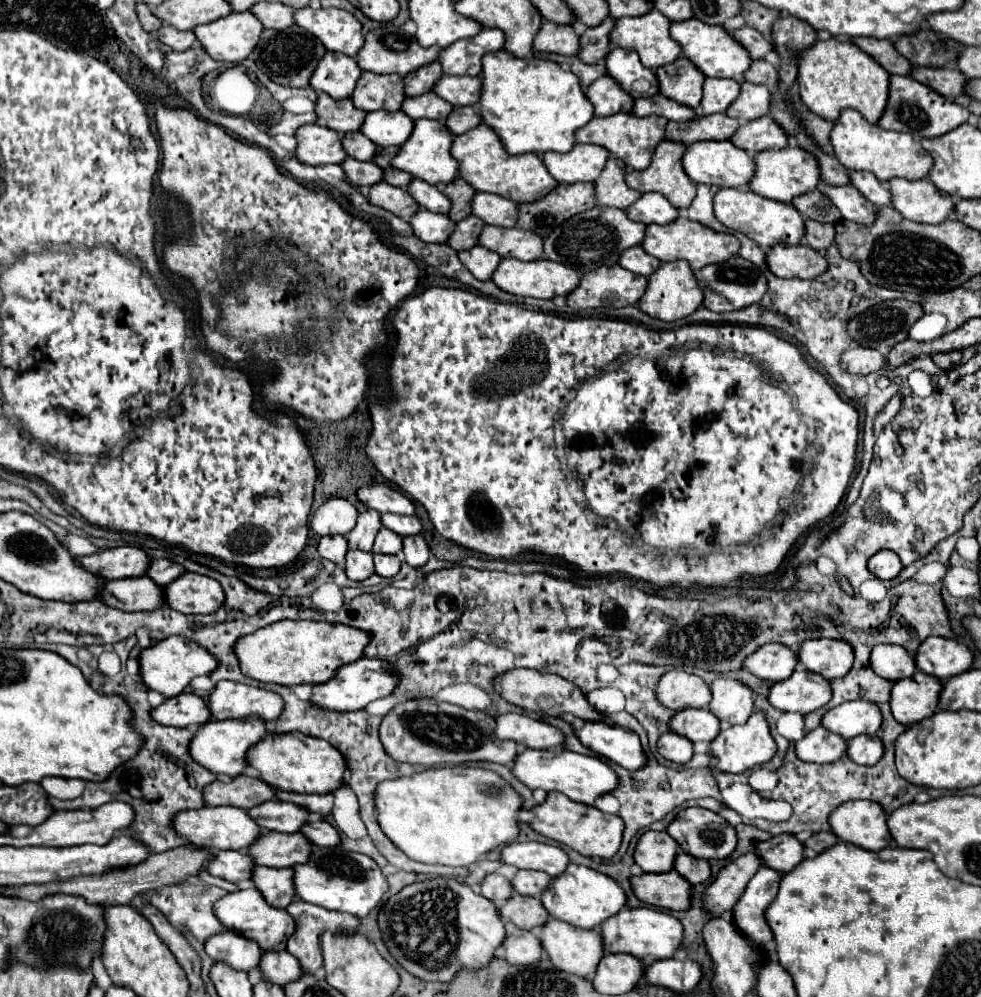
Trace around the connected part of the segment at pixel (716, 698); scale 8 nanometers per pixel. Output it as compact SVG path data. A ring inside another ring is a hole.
M717 678L711 684L713 700L709 710L727 726L745 724L753 714L753 692L743 682L733 678Z

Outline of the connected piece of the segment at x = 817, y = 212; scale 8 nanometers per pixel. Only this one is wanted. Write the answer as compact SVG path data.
M811 190L811 192L805 192L797 198L793 198L791 204L797 208L797 212L801 212L803 218L811 218L817 222L831 222L831 224L841 220L839 210L831 204L831 200L827 200L817 190Z

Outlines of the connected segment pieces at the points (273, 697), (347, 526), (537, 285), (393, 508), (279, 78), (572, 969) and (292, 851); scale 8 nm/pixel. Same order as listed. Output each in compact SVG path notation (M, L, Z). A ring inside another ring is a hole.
M229 680L219 682L217 690L209 698L211 714L217 720L247 718L251 714L257 714L263 720L271 722L281 716L283 704L283 698L275 692Z
M331 498L315 510L311 518L311 530L317 536L333 536L333 534L345 536L355 526L355 520L357 510L349 500Z
M503 258L499 262L499 266L495 268L491 280L503 290L509 292L513 296L531 296L531 298L553 298L557 294L567 296L569 292L573 292L573 288L577 288L579 284L579 276L573 268L567 268L559 262L551 262L551 260L531 260L531 262L521 262L521 260L513 260L513 258Z
M371 484L357 490L359 502L363 502L369 510L377 510L379 514L415 514L413 502L403 496L401 492L385 486L385 484Z
M289 26L285 30L265 30L261 32L261 40L257 42L257 48L251 52L251 60L277 84L281 86L293 86L293 88L305 88L309 86L309 78L325 54L323 44L309 32L305 32L299 26Z
M549 918L549 922L543 926L541 944L557 968L561 968L563 972L581 976L581 978L593 978L593 972L597 972L597 964L601 962L601 956L605 956L603 938L601 938L599 928L581 930L577 926L565 924L565 922L555 920L555 918Z
M267 832L263 834L253 846L249 846L249 854L261 866L273 868L293 868L295 864L305 864L309 860L313 844L305 840L305 836L297 834L281 834L281 832Z

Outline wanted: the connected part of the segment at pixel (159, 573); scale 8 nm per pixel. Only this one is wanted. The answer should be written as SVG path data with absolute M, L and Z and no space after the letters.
M151 560L145 574L147 574L155 584L165 586L165 584L173 582L177 576L181 576L183 572L185 572L185 570L183 570L177 562L171 562L171 560Z

